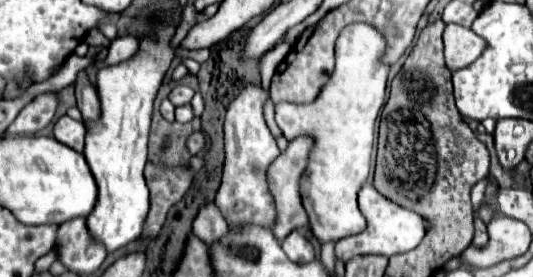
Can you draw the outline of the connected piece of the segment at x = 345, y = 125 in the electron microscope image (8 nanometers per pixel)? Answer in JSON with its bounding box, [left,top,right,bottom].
[275,22,389,242]

